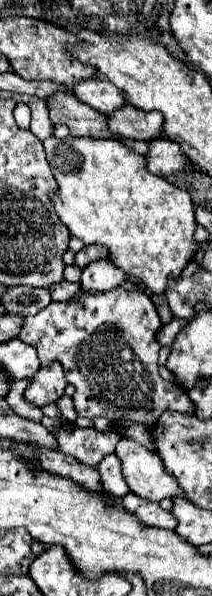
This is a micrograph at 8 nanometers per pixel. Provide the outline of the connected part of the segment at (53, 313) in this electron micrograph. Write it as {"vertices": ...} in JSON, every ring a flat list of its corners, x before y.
{"vertices":[[126,281,120,289,112,289,106,293,90,293,80,289,76,297,66,303,50,303,42,311,24,319,24,327,20,329,20,341,32,345,38,351,38,359,42,365,50,365,52,361,60,361,66,373,68,383,76,387,74,407,82,417,108,417,110,421,128,419,142,425,154,425,164,409,192,413,194,405,186,391,176,383,170,383,158,375,158,349,156,331,160,329,160,319,152,299,140,291,134,283]]}

